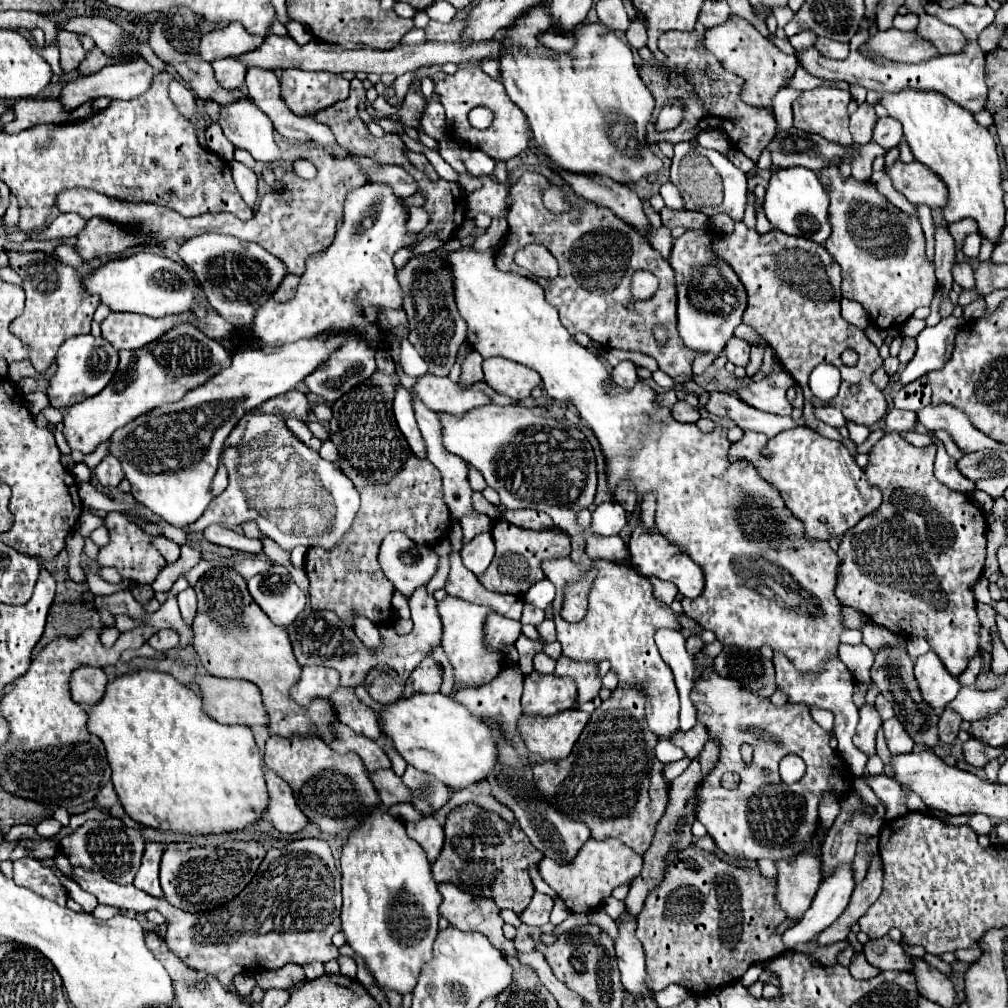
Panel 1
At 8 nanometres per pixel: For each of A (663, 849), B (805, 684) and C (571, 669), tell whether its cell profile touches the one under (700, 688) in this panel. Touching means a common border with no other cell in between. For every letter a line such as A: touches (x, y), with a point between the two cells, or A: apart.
A: touches (706, 774)
B: touches (846, 764)
C: apart

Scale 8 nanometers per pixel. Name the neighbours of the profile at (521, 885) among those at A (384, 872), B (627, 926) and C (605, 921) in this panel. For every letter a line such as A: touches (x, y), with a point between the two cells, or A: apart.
A: touches (432, 874)
B: apart
C: apart

